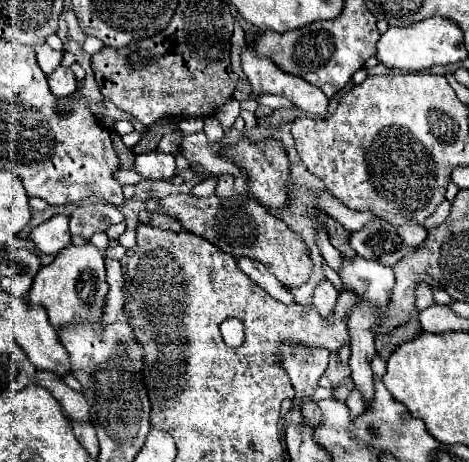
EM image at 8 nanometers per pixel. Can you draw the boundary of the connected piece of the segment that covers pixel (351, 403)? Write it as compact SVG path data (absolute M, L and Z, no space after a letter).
M356 388L352 390L350 398L346 400L346 406L350 410L350 416L360 416L364 412L364 402L362 402L362 396L360 396L360 392Z

